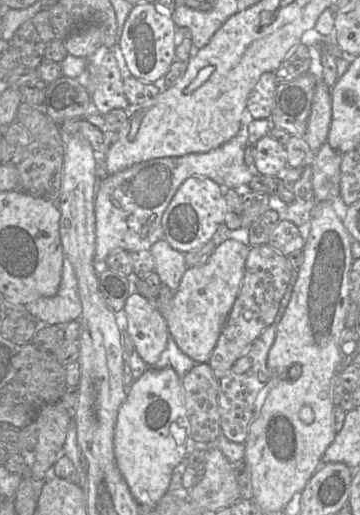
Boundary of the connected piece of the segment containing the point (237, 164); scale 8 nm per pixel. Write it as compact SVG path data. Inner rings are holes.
M241 124L238 133L233 138L212 151L190 153L181 157L155 158L134 164L125 170L100 178L94 203L96 235L94 266L97 271L104 266L107 256L114 249L120 248L127 252L150 250L155 259L155 272L159 275L160 281L162 284L166 284L172 291L176 291L188 266L184 254L173 249L164 239L165 234L162 227L163 214L181 184L192 176L205 176L222 188L233 189L238 194L241 194L243 189L249 189L248 184L254 175L249 171L244 160L245 149L249 142L248 139L248 124Z

